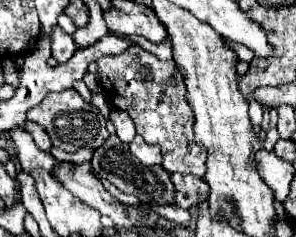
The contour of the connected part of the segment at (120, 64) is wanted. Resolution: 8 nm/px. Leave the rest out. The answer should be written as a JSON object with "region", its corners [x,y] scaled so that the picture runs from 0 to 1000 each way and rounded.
{"region":[[[443,190],[402,232],[328,249],[328,283],[328,333],[355,384],[355,409],[382,451],[436,477],[463,561],[497,603],[530,603],[544,620],[551,705],[571,730],[645,730],[659,747],[686,747],[699,637],[659,595],[652,468],[632,426],[625,316],[598,300],[591,266],[544,257],[517,224]]]}

